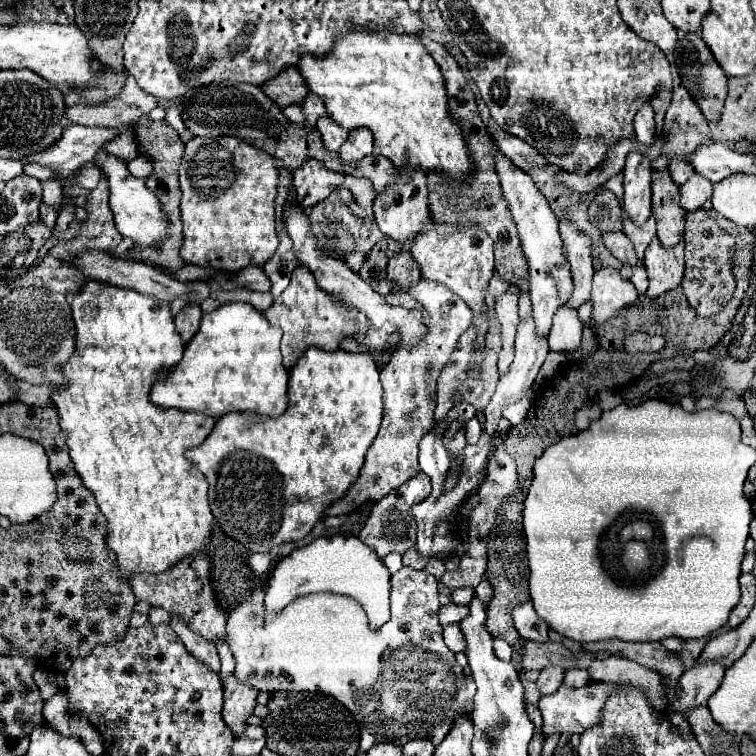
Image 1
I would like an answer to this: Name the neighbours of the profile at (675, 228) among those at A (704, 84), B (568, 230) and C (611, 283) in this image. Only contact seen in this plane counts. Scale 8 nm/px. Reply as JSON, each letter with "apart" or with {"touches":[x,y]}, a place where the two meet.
{"A":"apart","B":"apart","C":"apart"}

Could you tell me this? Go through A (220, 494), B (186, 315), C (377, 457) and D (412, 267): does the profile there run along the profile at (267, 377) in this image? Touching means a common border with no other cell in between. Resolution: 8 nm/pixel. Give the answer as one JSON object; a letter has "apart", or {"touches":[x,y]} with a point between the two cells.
{"A":{"touches":[258,412]},"B":{"touches":[197,330]},"C":"apart","D":"apart"}

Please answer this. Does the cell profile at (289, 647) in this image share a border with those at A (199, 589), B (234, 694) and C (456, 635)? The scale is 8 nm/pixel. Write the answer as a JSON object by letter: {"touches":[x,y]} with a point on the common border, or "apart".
{"A":{"touches":[225,626]},"B":{"touches":[244,682]},"C":{"touches":[445,642]}}

